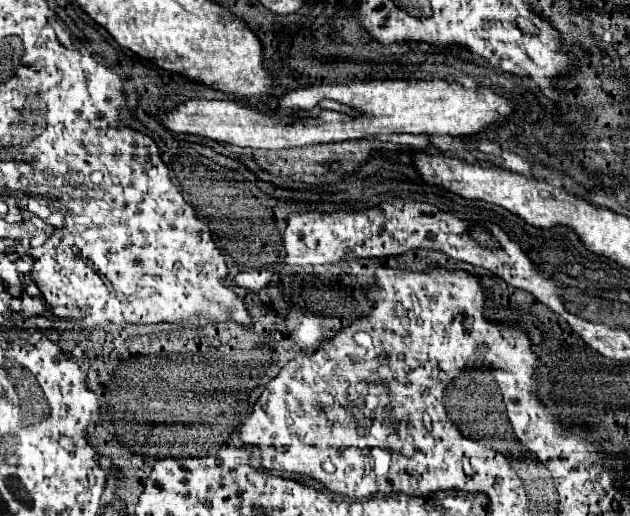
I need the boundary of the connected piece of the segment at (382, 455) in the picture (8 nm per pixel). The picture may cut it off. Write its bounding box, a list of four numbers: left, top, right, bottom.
[372,449,391,474]

